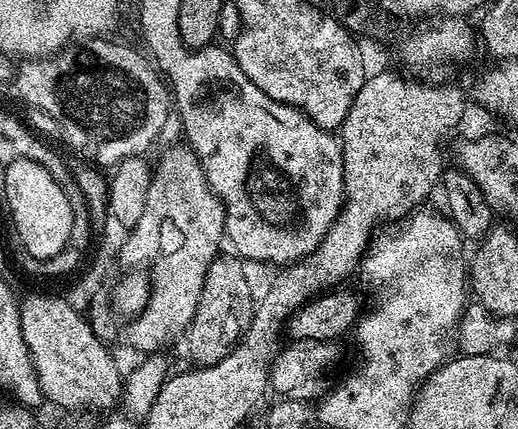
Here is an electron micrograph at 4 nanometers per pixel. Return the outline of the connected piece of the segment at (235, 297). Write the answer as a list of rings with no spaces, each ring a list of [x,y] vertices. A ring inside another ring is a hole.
[[[217,257],[210,264],[206,281],[202,285],[198,309],[186,332],[188,355],[196,362],[193,364],[200,367],[208,367],[229,355],[252,323],[254,295],[252,299],[252,287],[244,272],[245,264],[239,258],[231,258]]]

